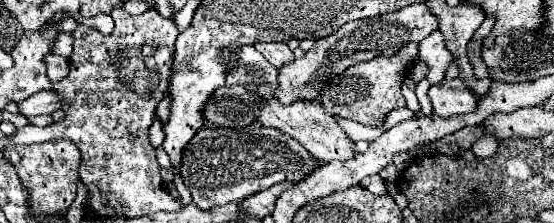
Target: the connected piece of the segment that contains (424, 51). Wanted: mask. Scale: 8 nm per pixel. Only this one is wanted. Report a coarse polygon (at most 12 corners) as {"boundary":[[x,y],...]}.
{"boundary":[[439,30],[419,42],[429,84],[439,84],[451,52]]}

